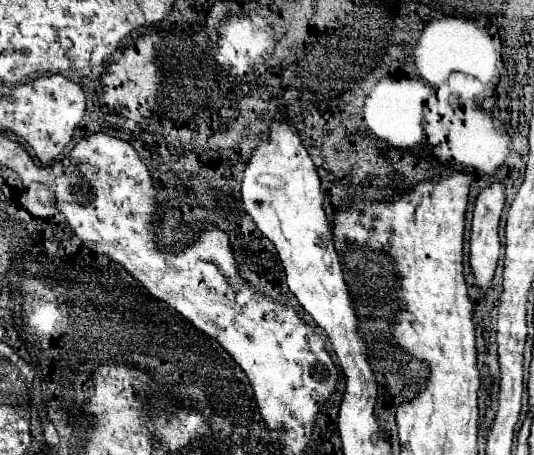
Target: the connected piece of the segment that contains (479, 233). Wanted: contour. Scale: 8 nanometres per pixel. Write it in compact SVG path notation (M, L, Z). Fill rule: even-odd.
M494 182L488 188L484 188L474 204L474 220L472 220L472 234L470 234L470 268L476 280L476 286L486 292L494 278L498 254L500 254L500 240L498 240L498 222L504 208L504 184Z

